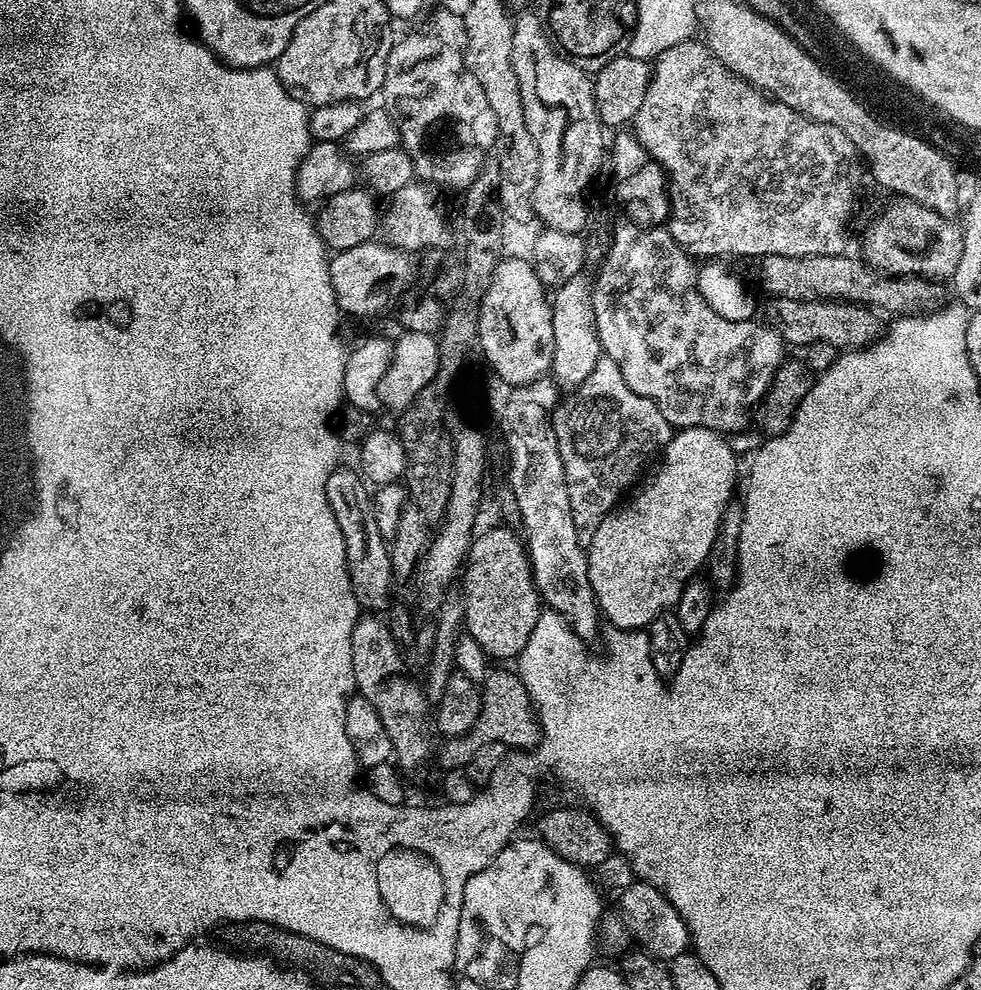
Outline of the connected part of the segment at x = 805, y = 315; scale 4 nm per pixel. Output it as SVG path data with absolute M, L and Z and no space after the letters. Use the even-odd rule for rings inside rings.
M771 297L762 308L762 316L769 328L784 339L785 345L803 346L810 342L830 342L838 350L867 348L882 335L881 317L871 307L847 302L827 300L795 300L794 298Z

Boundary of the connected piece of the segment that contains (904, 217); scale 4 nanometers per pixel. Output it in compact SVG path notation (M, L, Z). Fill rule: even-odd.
M913 200L893 201L864 232L863 262L885 276L923 276L925 280L947 281L958 270L958 258L962 258L961 229Z

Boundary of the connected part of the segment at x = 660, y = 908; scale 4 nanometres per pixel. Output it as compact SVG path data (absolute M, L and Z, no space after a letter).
M637 880L619 895L619 918L605 921L605 928L612 940L622 942L626 937L637 934L640 945L650 956L662 962L673 961L687 951L690 944L688 927L675 910L673 904L652 884Z

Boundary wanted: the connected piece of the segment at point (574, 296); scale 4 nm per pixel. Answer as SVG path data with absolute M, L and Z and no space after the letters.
M579 274L564 282L555 289L550 300L554 322L554 358L550 379L564 394L575 392L578 386L582 386L582 382L586 382L586 378L590 378L590 370L594 370L602 355L592 309L592 280L585 276Z

